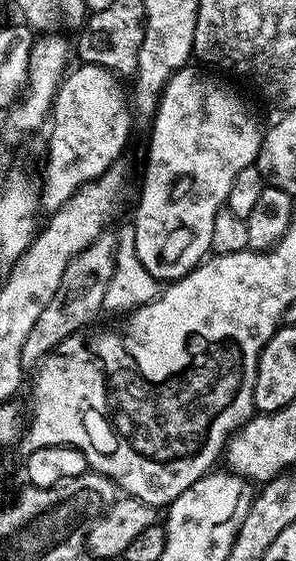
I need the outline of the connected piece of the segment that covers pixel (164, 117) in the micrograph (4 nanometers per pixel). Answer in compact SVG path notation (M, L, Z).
M192 65L181 67L170 76L151 119L148 164L144 167L144 184L136 203L134 245L137 246L138 259L155 279L175 281L189 275L212 251L214 213L227 204L234 177L238 177L242 169L255 164L264 131L234 88L199 75Z

